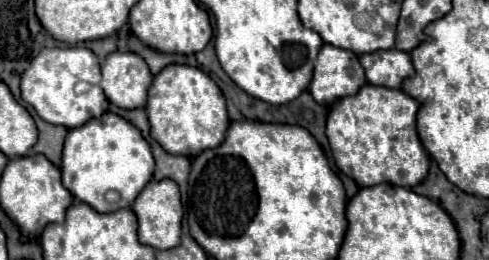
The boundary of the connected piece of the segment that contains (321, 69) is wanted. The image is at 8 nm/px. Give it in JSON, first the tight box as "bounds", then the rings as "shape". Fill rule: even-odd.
{"bounds":[309,44,365,106],"shape":[[[323,44],[315,60],[309,92],[319,104],[331,106],[339,98],[357,94],[365,82],[365,72],[357,54],[331,44]]]}

